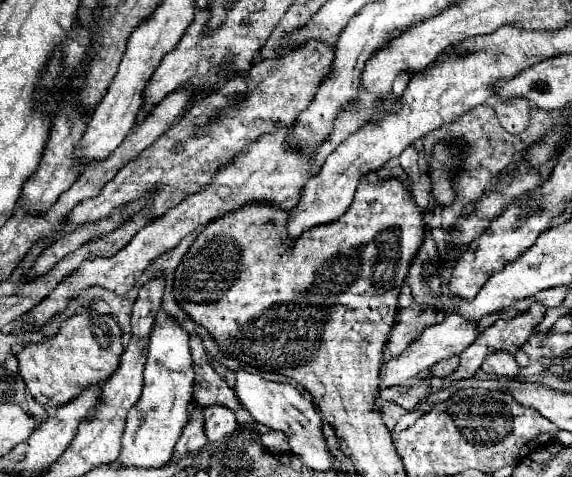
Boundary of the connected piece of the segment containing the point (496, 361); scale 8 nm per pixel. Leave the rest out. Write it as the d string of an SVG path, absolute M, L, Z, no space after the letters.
M491 351L485 357L481 369L485 373L493 373L497 377L517 377L519 365L517 365L517 361L513 359L511 353L507 353L507 351Z

